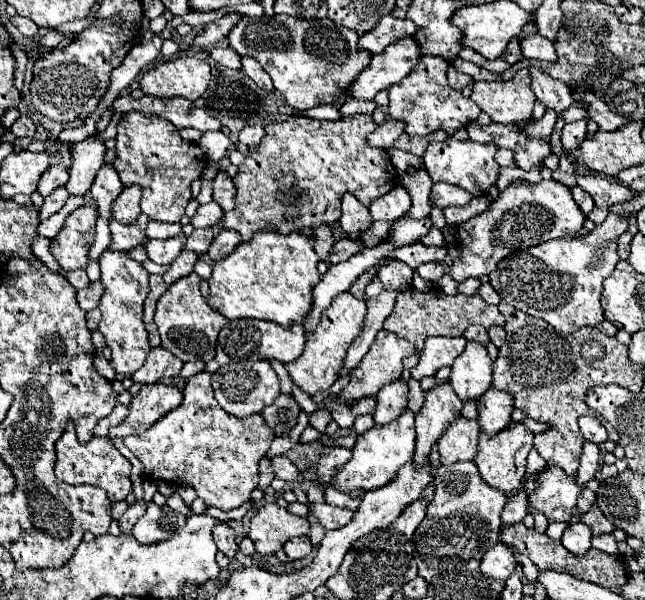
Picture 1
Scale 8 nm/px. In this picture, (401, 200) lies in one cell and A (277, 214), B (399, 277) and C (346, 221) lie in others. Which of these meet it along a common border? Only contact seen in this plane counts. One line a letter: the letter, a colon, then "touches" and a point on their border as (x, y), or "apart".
A: touches (384, 194)
B: apart
C: touches (370, 214)

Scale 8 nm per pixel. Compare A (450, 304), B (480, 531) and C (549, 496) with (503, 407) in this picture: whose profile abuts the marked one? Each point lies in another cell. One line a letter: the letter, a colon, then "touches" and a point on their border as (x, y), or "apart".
A: apart
B: apart
C: apart

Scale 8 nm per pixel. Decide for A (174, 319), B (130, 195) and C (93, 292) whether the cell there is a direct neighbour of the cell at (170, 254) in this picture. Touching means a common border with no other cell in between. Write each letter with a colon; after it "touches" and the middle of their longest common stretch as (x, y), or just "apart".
A: apart
B: apart
C: apart

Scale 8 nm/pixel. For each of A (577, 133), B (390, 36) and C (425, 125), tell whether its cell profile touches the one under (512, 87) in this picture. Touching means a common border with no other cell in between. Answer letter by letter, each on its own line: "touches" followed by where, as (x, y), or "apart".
A: apart
B: apart
C: touches (476, 104)

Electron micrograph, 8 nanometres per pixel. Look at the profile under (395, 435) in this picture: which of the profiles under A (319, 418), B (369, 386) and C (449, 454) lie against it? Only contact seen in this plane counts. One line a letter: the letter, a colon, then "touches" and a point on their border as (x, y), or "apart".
A: apart
B: apart
C: apart

